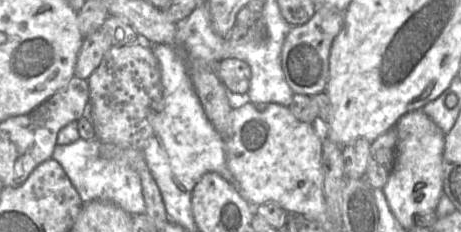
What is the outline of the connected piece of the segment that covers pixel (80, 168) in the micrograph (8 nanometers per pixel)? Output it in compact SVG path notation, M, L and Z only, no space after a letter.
M79 138L68 145L56 145L52 159L56 160L67 174L83 203L101 200L114 203L131 215L145 213L145 200L139 174L126 165L100 156L101 141L97 138Z

